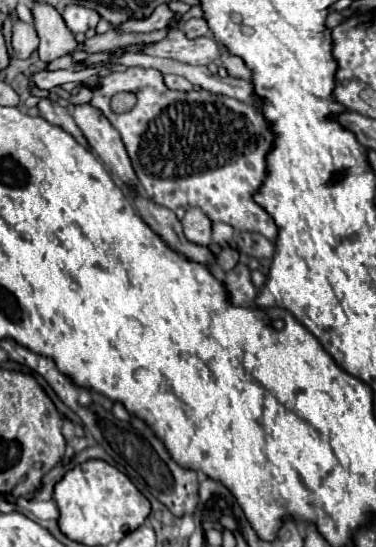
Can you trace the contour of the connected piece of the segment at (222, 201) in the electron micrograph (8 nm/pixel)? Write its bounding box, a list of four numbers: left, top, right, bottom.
[69,67,277,241]

